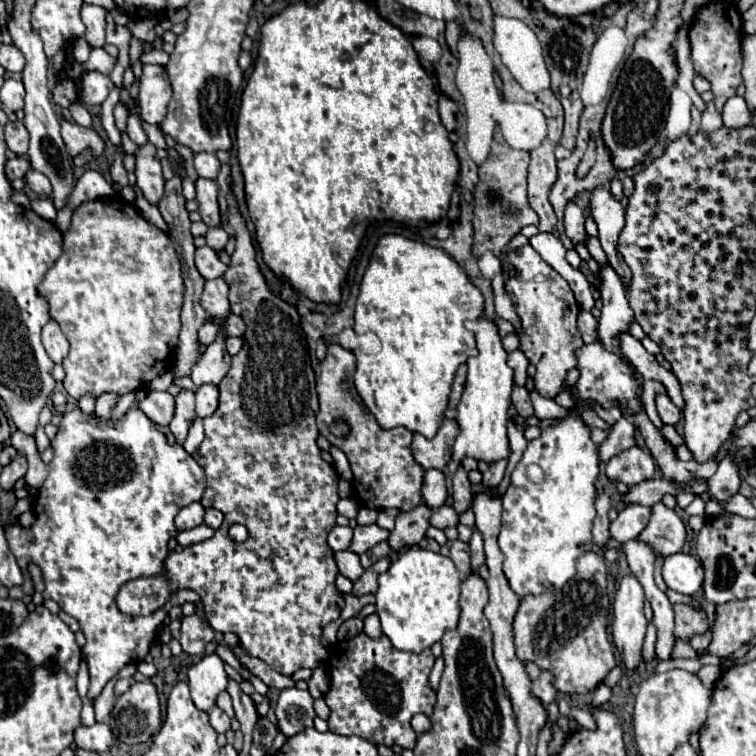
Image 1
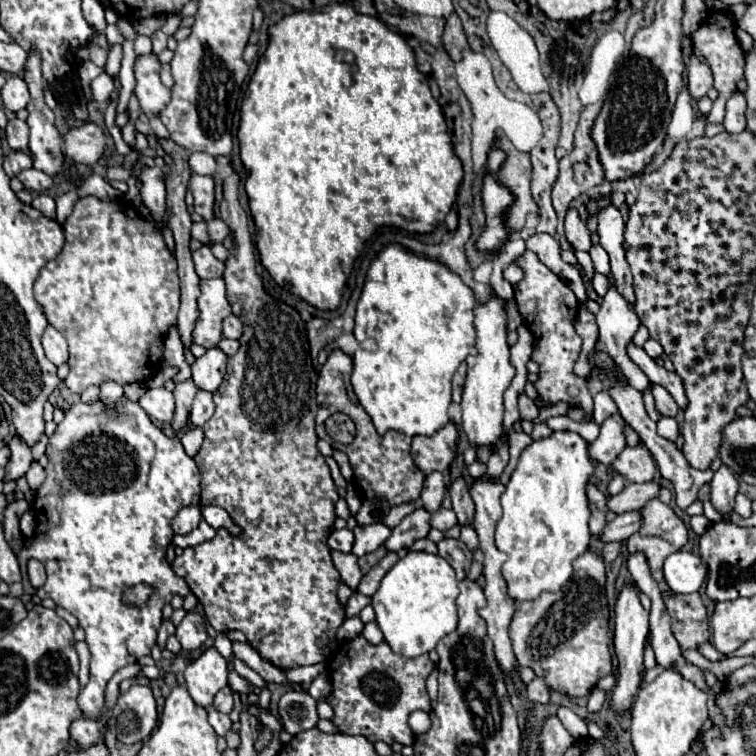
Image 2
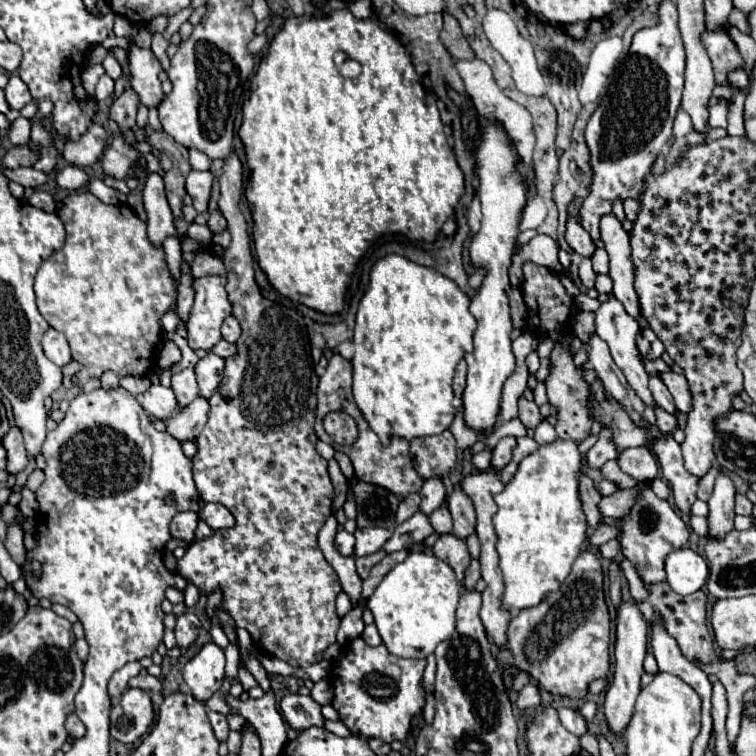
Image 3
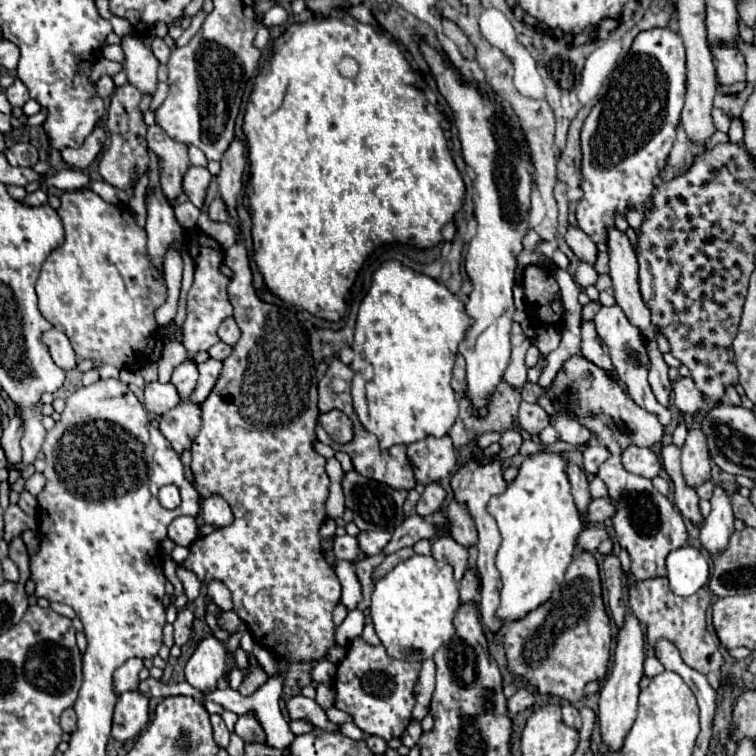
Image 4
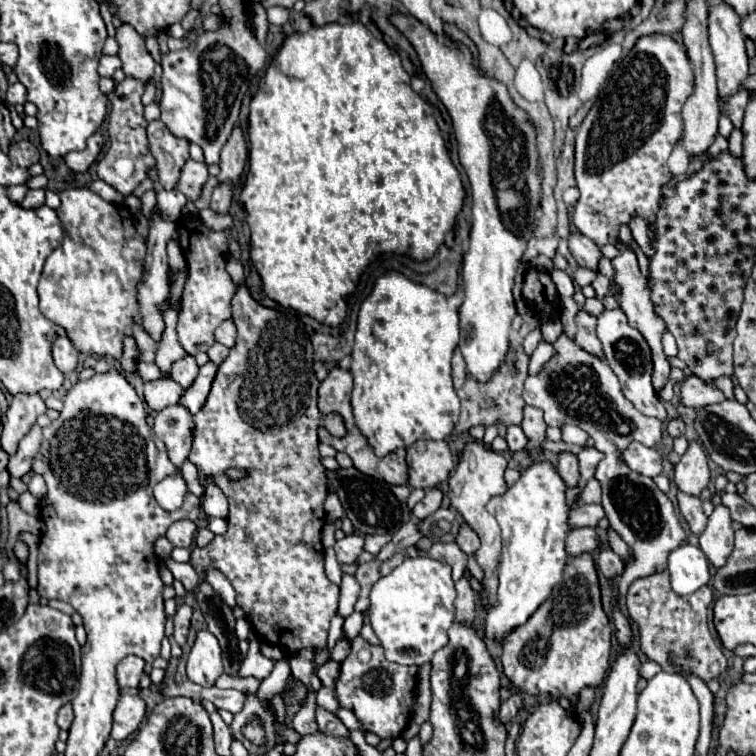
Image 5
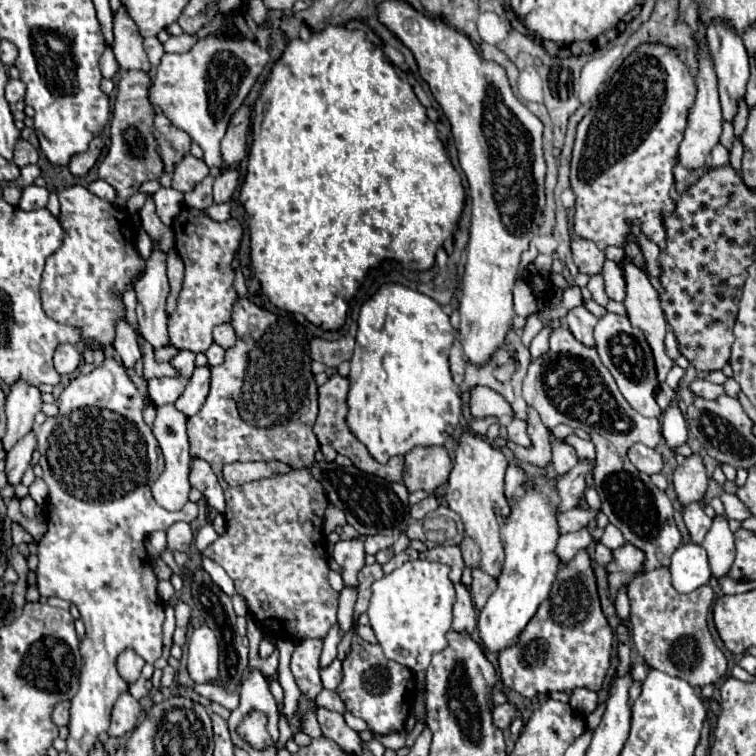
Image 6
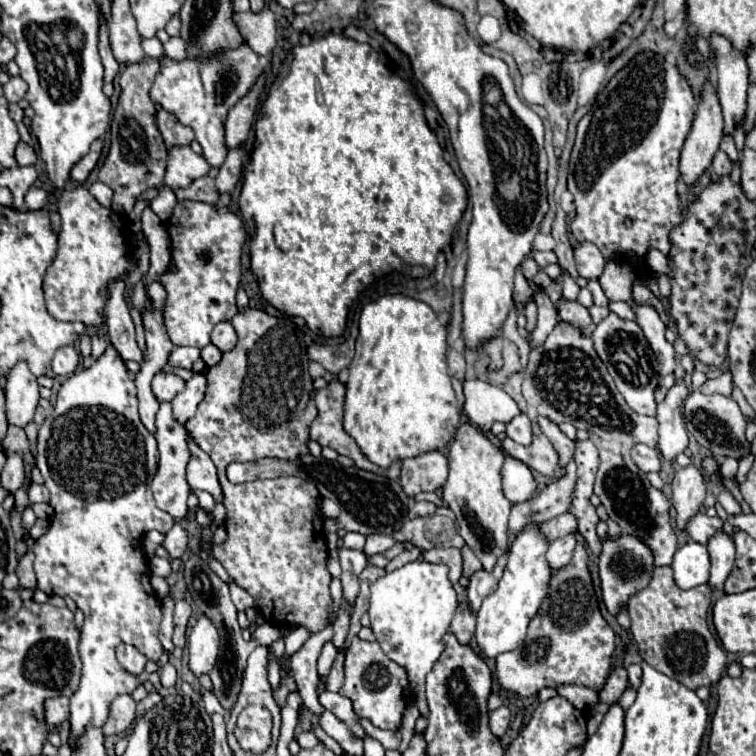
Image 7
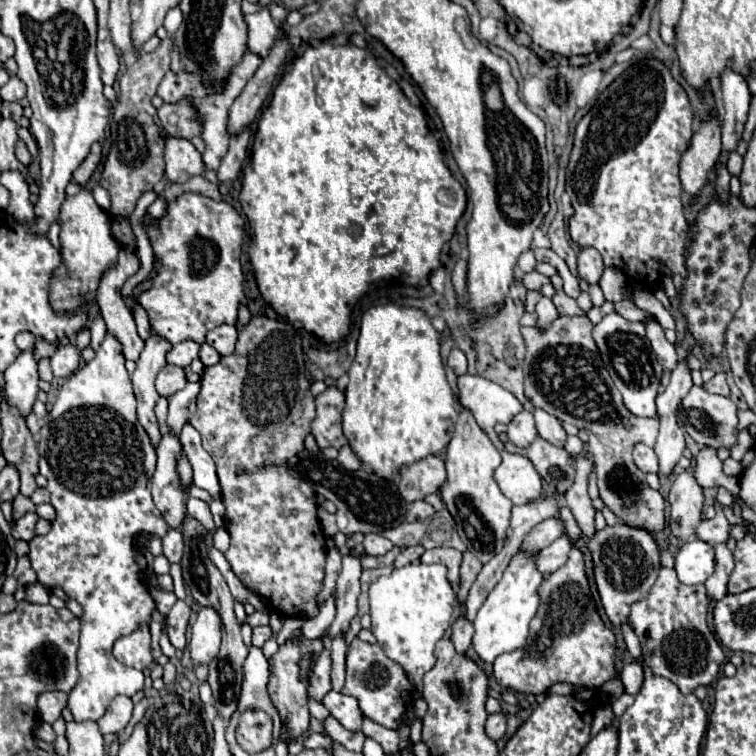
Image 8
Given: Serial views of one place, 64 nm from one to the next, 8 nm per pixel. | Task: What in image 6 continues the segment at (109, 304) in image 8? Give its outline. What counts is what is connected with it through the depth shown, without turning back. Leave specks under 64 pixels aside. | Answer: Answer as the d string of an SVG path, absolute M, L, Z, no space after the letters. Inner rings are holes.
M120 320L116 324L116 340L114 340L114 350L120 356L120 362L124 368L132 370L134 364L142 358L142 352L138 348L138 340L136 334L132 330L132 326L126 320Z

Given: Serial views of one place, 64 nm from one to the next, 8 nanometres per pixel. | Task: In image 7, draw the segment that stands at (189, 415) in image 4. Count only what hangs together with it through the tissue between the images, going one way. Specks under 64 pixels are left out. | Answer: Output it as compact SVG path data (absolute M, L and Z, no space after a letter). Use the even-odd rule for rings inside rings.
M162 402L160 410L156 414L156 440L158 440L158 450L160 450L160 466L156 476L150 482L150 490L154 492L156 506L162 508L164 512L172 514L176 522L182 522L182 518L188 514L188 494L190 486L186 482L186 466L190 460L190 450L188 450L188 438L186 438L186 428L172 416L172 404Z

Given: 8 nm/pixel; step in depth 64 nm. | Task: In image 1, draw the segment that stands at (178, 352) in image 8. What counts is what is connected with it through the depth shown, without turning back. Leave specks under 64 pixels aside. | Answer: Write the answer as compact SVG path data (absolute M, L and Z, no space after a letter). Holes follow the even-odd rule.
M184 390L176 396L176 414L170 422L170 432L174 434L176 438L176 444L182 446L186 436L188 436L188 428L192 426L196 418L196 412L194 412L194 394L190 390Z

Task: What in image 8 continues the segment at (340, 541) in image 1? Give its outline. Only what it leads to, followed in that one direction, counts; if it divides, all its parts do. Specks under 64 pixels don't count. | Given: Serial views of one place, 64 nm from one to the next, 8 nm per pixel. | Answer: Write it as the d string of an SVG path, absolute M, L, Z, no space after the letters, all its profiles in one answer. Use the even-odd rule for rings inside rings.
M344 554L342 556L342 572L336 582L336 620L330 626L330 638L334 638L340 632L346 632L350 620L354 618L356 612L356 598L360 594L360 574L362 574L362 564L360 556L354 554Z

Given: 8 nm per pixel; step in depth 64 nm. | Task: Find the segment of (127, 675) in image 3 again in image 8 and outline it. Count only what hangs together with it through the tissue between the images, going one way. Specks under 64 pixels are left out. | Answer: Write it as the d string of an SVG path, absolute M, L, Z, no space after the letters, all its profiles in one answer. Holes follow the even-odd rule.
M140 628L134 636L126 636L114 644L114 656L136 670L144 670L152 662L150 652L150 630Z

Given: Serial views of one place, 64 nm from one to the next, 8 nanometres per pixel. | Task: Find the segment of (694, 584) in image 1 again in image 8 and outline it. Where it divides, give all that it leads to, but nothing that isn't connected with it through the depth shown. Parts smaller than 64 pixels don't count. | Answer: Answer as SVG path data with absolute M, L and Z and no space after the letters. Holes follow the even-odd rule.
M690 538L682 544L674 570L678 574L678 580L686 586L704 584L714 572L714 548L698 538Z

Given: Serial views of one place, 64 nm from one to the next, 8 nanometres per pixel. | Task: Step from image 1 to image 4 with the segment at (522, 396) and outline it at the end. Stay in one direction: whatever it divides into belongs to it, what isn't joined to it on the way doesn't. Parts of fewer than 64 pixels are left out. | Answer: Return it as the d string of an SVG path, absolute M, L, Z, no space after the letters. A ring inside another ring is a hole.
M522 400L520 410L518 410L518 422L532 436L540 434L540 430L550 424L548 414L538 404L530 404L530 402L524 402L524 400Z

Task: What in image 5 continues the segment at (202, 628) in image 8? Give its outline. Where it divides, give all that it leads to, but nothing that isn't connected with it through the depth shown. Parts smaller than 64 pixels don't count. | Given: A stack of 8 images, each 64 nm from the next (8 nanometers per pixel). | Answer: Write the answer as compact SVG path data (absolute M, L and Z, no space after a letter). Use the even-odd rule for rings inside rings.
M198 632L188 656L186 674L190 682L200 686L214 686L214 682L222 676L222 650L212 632Z

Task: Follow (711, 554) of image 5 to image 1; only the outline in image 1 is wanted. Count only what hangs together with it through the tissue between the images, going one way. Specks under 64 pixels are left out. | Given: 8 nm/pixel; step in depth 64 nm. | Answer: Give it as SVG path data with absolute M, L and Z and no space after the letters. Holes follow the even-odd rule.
M730 454L720 460L718 472L710 478L710 494L718 500L730 500L740 488L740 474Z

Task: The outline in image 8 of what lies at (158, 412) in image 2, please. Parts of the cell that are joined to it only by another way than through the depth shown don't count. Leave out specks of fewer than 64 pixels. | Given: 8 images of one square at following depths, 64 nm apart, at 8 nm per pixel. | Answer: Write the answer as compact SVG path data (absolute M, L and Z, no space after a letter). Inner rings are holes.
M166 364L166 368L162 368L162 372L158 372L158 376L156 376L156 390L158 390L158 394L164 396L164 398L176 394L176 392L182 390L184 386L186 386L184 368Z

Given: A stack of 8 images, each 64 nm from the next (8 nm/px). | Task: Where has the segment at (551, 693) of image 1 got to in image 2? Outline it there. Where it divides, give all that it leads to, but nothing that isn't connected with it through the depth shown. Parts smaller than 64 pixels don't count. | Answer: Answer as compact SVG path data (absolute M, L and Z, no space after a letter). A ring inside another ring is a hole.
M534 678L528 686L526 686L526 698L532 702L532 704L536 704L536 702L540 702L540 704L548 704L550 702L550 688L548 688L548 684L544 682L544 678Z

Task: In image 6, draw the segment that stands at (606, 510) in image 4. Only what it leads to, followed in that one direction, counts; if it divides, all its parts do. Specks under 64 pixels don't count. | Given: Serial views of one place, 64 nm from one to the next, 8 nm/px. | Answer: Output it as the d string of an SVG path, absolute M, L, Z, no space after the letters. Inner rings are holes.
M572 508L568 512L562 512L558 516L558 526L560 526L560 532L566 534L566 532L576 532L576 530L582 530L590 524L590 520L594 520L598 516L598 510L594 508Z

